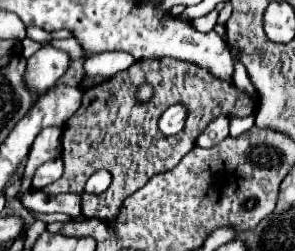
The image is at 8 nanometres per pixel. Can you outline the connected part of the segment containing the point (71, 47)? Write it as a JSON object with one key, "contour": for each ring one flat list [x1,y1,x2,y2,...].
{"contour":[[67,38,67,40,55,40,55,42,53,42,53,48,61,48,61,50,67,52,67,56,71,58,71,54,75,54,75,52,79,50,79,44,77,44,77,40]]}

